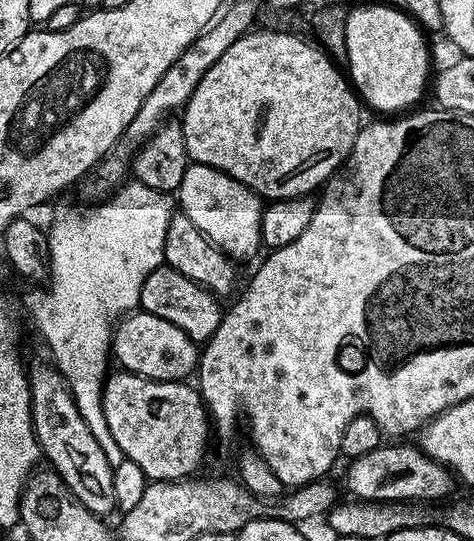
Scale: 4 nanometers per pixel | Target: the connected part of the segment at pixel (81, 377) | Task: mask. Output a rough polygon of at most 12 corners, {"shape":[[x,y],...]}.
{"shape":[[128,180],[47,227],[33,328],[96,430],[112,332],[165,265],[171,193]]}

